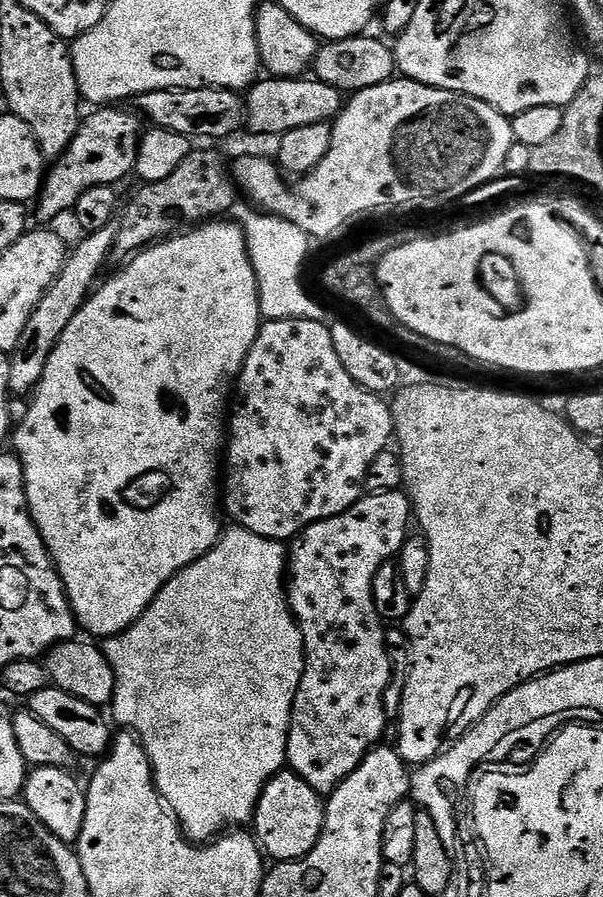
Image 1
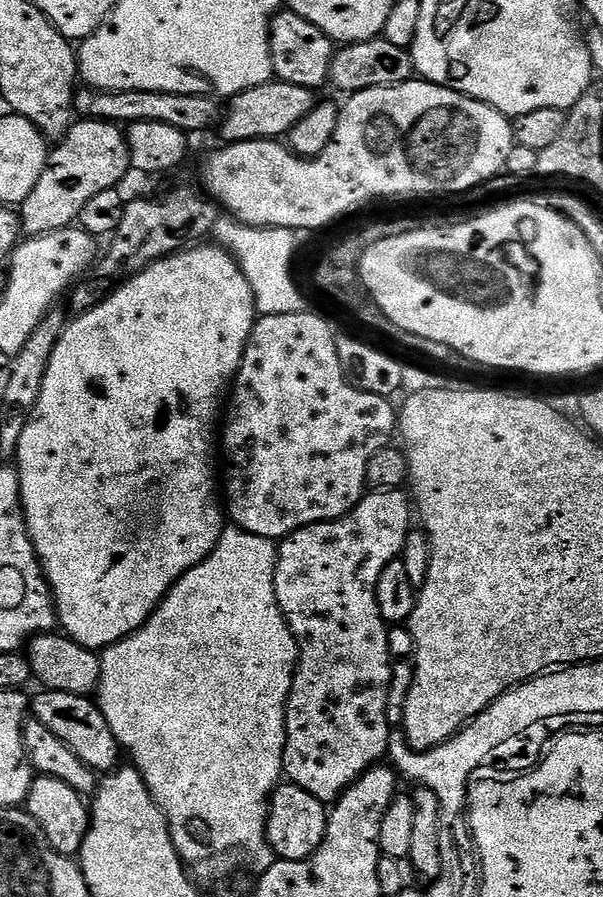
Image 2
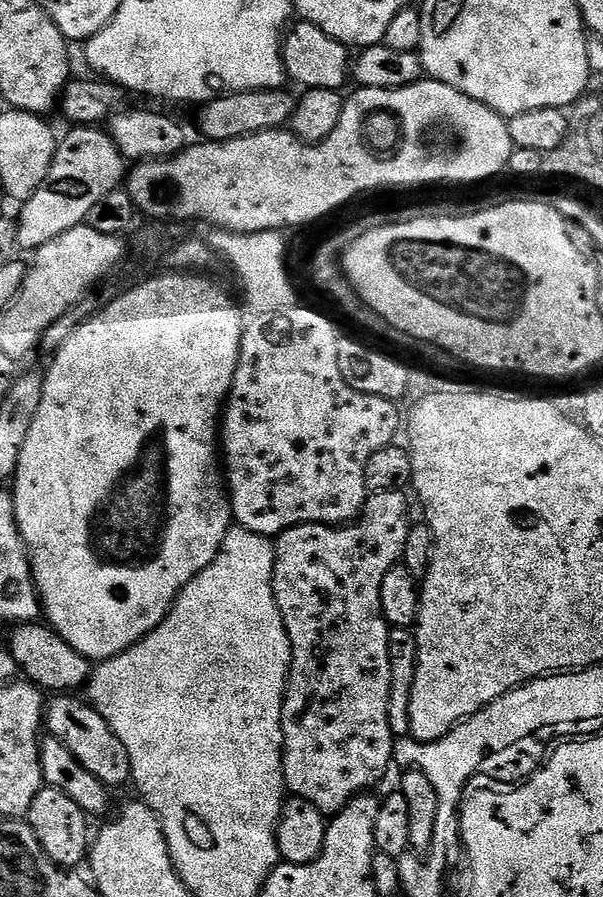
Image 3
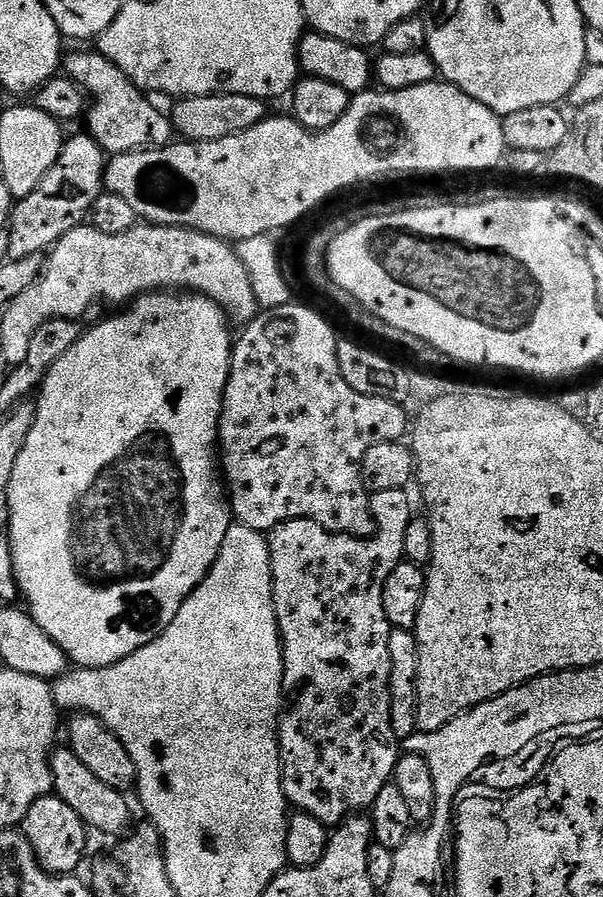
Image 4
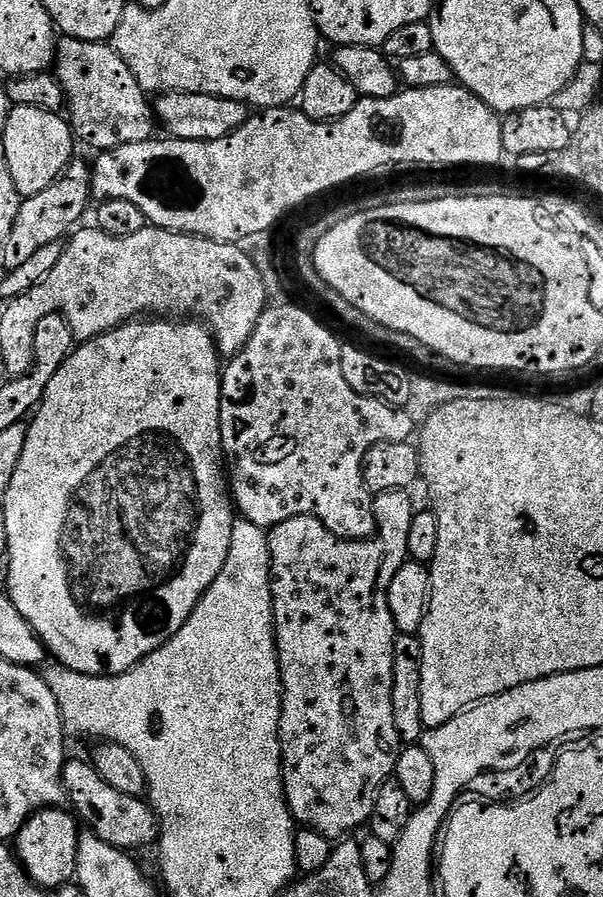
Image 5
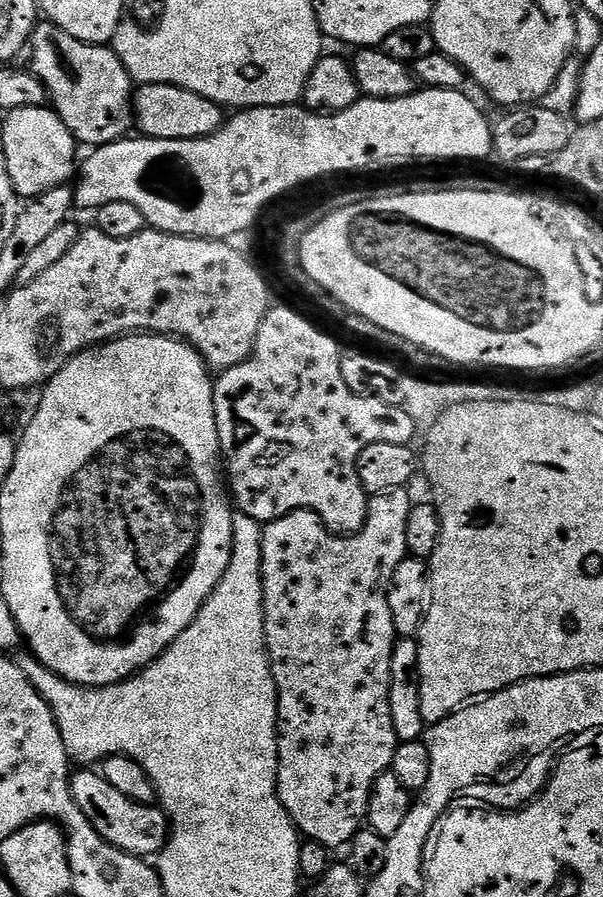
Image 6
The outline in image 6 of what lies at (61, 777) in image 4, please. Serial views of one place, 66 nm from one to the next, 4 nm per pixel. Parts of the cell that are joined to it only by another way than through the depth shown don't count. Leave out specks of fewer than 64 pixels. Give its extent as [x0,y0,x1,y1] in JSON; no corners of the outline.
[72,770,170,858]

